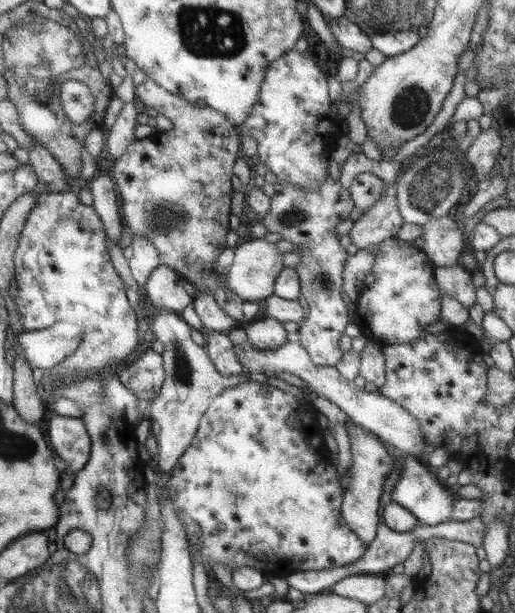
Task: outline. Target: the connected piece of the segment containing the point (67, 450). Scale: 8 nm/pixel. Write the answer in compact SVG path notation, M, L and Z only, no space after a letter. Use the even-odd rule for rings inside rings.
M53 416L48 438L49 446L65 461L69 473L75 474L85 467L90 458L91 437L83 420Z

